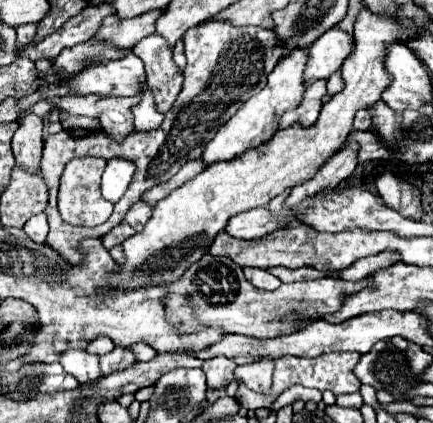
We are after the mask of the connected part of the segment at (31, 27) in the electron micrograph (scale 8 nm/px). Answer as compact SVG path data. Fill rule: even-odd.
M27 24L27 26L19 26L19 28L17 28L17 42L19 42L19 48L27 46L27 44L29 44L31 40L33 40L35 32L37 32L37 26L35 26L35 24Z

